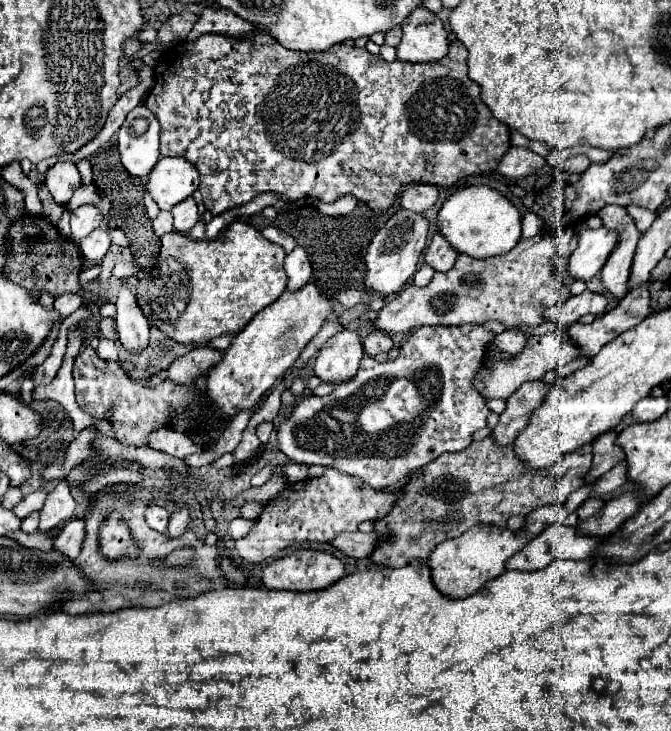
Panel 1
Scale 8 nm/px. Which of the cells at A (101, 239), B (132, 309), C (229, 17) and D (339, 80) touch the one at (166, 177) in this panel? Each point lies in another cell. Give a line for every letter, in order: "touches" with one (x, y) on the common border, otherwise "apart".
A: apart
B: apart
C: apart
D: touches (189, 161)

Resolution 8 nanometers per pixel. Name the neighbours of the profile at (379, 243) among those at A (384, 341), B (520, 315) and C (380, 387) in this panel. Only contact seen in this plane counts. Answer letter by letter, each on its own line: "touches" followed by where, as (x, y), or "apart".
A: apart
B: touches (401, 288)
C: apart

